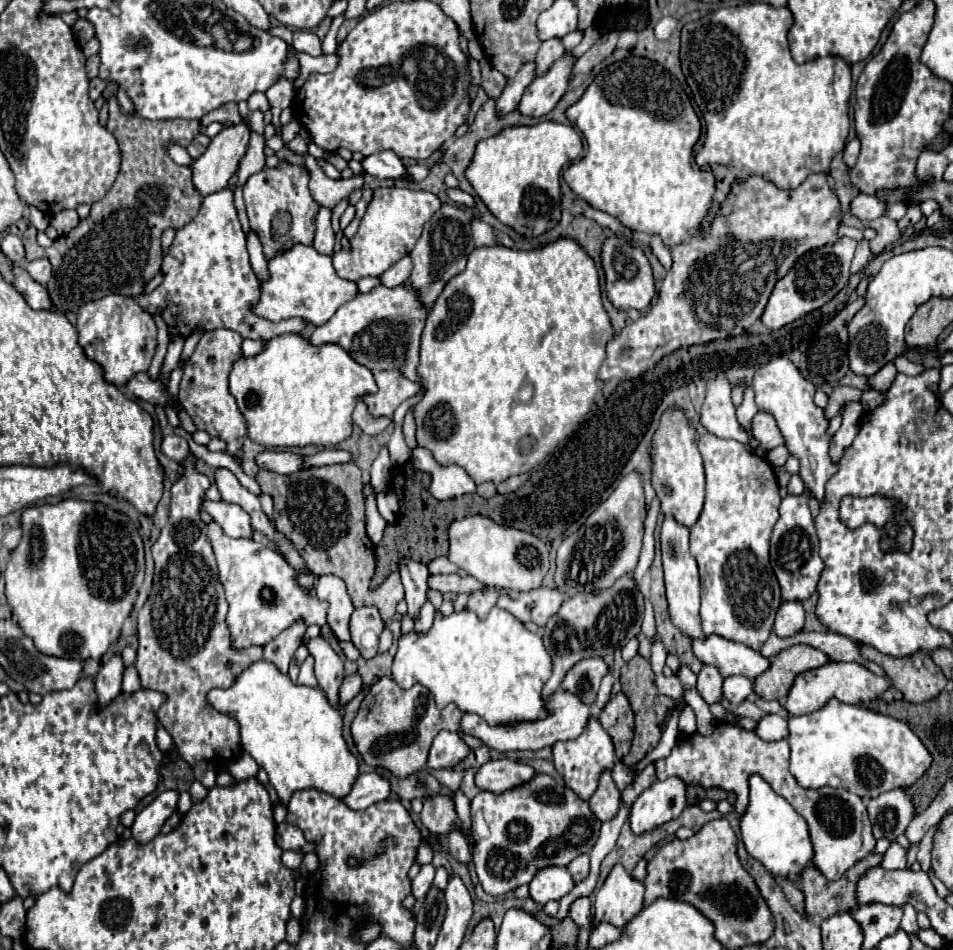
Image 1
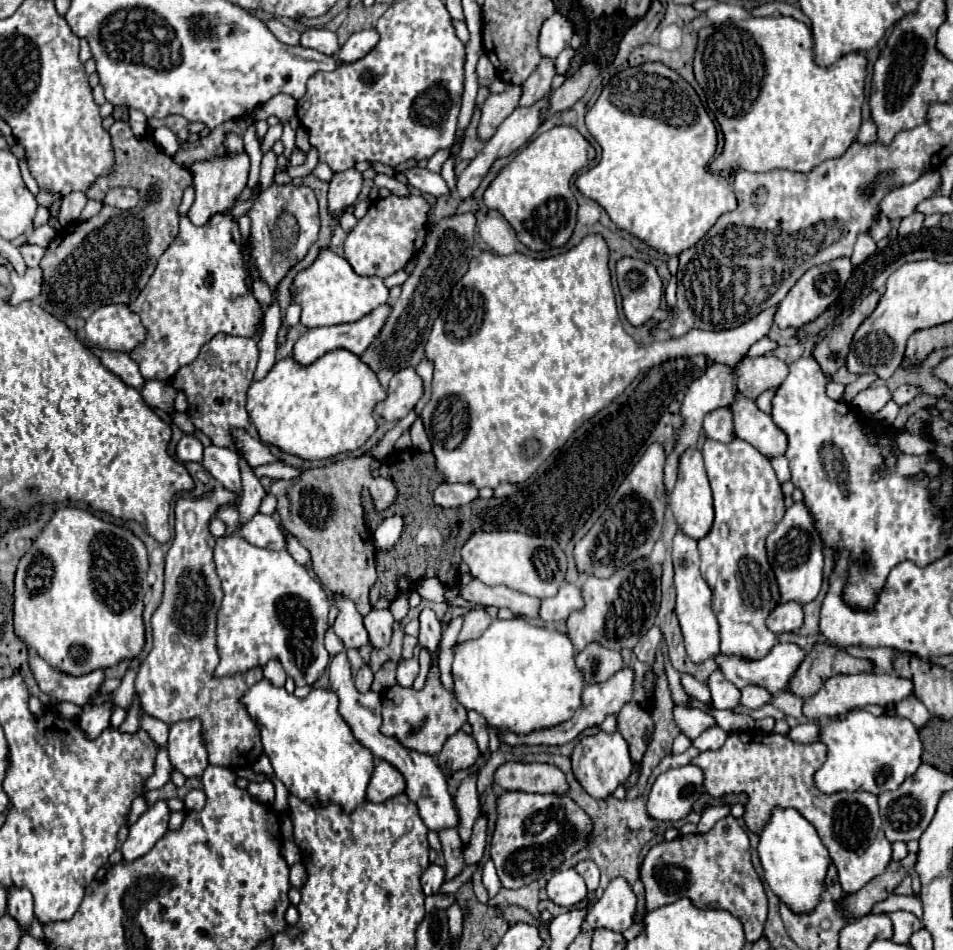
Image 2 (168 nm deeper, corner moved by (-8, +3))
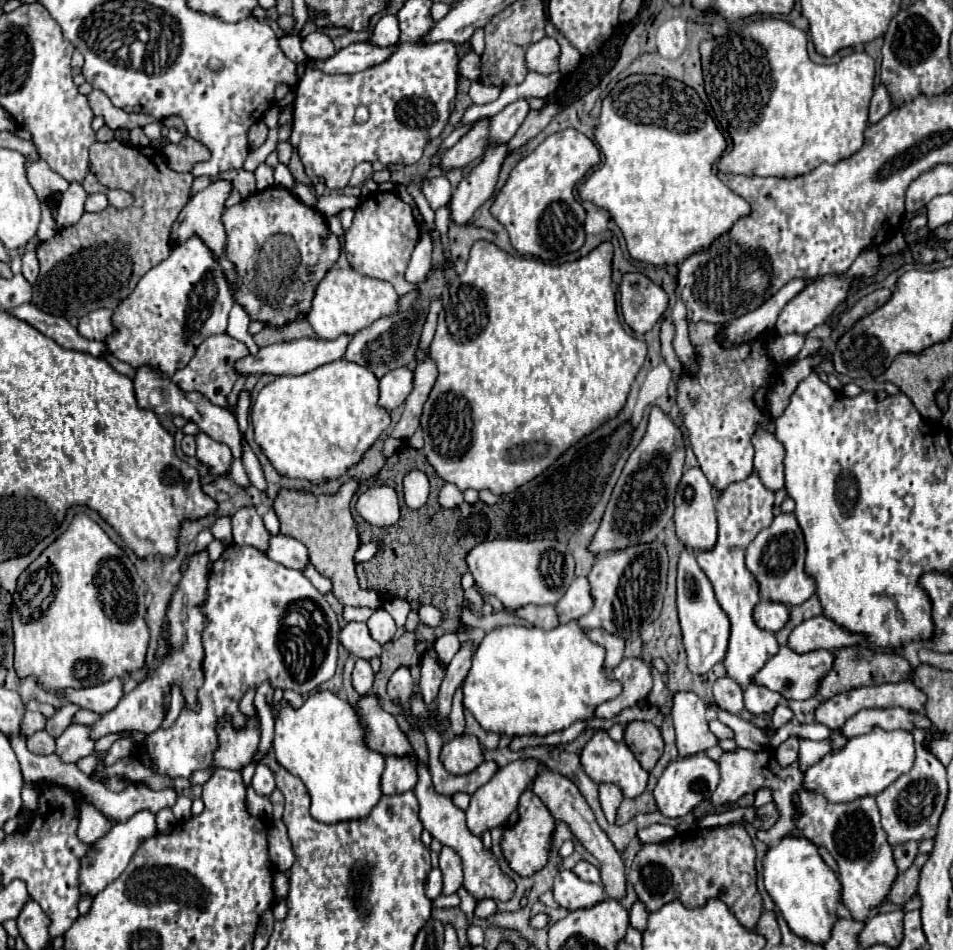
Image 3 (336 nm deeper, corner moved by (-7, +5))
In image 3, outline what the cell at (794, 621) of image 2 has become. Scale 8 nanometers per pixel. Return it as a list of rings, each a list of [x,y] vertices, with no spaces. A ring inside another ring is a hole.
[[[759,601],[759,605],[755,605],[755,613],[753,613],[755,623],[771,633],[777,633],[789,619],[789,611],[785,605],[775,603],[775,601]]]

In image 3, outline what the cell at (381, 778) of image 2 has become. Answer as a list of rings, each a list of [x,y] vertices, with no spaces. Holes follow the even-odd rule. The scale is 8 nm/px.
[[[403,755],[403,757],[387,757],[387,765],[381,779],[383,795],[397,795],[411,791],[417,785],[417,757]]]

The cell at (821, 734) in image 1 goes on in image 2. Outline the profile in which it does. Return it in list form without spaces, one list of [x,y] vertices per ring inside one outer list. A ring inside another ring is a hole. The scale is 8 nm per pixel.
[[[852,709],[842,717],[822,721],[818,727],[818,741],[828,749],[826,761],[814,775],[814,783],[822,793],[868,791],[880,795],[898,789],[922,765],[918,729],[900,715],[876,717],[864,709]]]

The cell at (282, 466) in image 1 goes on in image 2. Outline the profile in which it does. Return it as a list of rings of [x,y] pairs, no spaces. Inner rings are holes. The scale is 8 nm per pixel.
[[[234,431],[234,437],[240,445],[240,453],[246,457],[246,461],[252,467],[260,467],[260,465],[268,465],[268,463],[278,461],[264,443],[260,443],[258,439],[252,439],[246,431]]]

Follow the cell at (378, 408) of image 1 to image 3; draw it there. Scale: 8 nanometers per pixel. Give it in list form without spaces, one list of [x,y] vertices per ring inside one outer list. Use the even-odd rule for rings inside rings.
[[[407,367],[393,369],[379,379],[379,405],[387,411],[401,405],[413,389],[413,373]]]

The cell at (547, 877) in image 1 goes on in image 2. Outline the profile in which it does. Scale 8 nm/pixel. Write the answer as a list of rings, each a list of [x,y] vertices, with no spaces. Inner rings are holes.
[[[570,867],[552,875],[552,879],[546,883],[546,893],[548,899],[552,899],[556,905],[572,907],[580,903],[588,891],[584,879]]]

